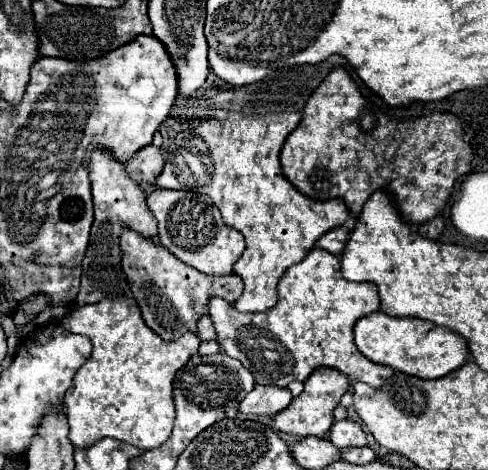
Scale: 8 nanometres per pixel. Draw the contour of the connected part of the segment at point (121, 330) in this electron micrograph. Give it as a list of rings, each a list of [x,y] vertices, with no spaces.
[[[104,298],[96,304],[80,306],[62,324],[74,334],[88,336],[94,346],[64,396],[72,444],[86,448],[104,436],[128,442],[140,450],[164,444],[174,426],[172,380],[198,352],[198,334],[186,332],[174,342],[164,342],[146,326],[134,298]]]

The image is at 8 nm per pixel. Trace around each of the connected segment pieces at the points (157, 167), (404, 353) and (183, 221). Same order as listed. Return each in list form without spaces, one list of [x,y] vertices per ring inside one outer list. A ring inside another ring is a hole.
[[[152,144],[144,146],[144,150],[138,150],[128,160],[128,172],[132,172],[132,176],[136,176],[136,180],[140,180],[140,184],[144,186],[154,184],[154,176],[160,174],[162,166],[164,166],[164,158],[160,154],[160,148]]]
[[[372,312],[354,324],[354,338],[358,350],[372,362],[388,364],[400,372],[426,380],[446,376],[460,368],[468,358],[464,338],[444,326],[436,326],[420,318],[392,318],[384,312]]]
[[[156,188],[148,196],[148,206],[158,220],[158,240],[184,264],[198,268],[204,274],[232,274],[236,260],[244,252],[244,236],[224,224],[220,210],[204,194],[190,190]]]

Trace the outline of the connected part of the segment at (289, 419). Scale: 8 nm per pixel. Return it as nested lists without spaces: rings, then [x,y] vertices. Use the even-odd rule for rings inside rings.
[[[320,366],[316,368],[308,380],[304,382],[304,392],[292,400],[292,404],[284,410],[280,410],[276,416],[274,416],[274,426],[280,430],[280,432],[288,432],[288,434],[294,434],[294,436],[320,436],[324,438],[326,432],[330,430],[332,426],[332,412],[334,408],[338,406],[342,394],[348,390],[348,376],[342,374],[340,370],[334,370],[334,368],[328,368],[328,366]]]

